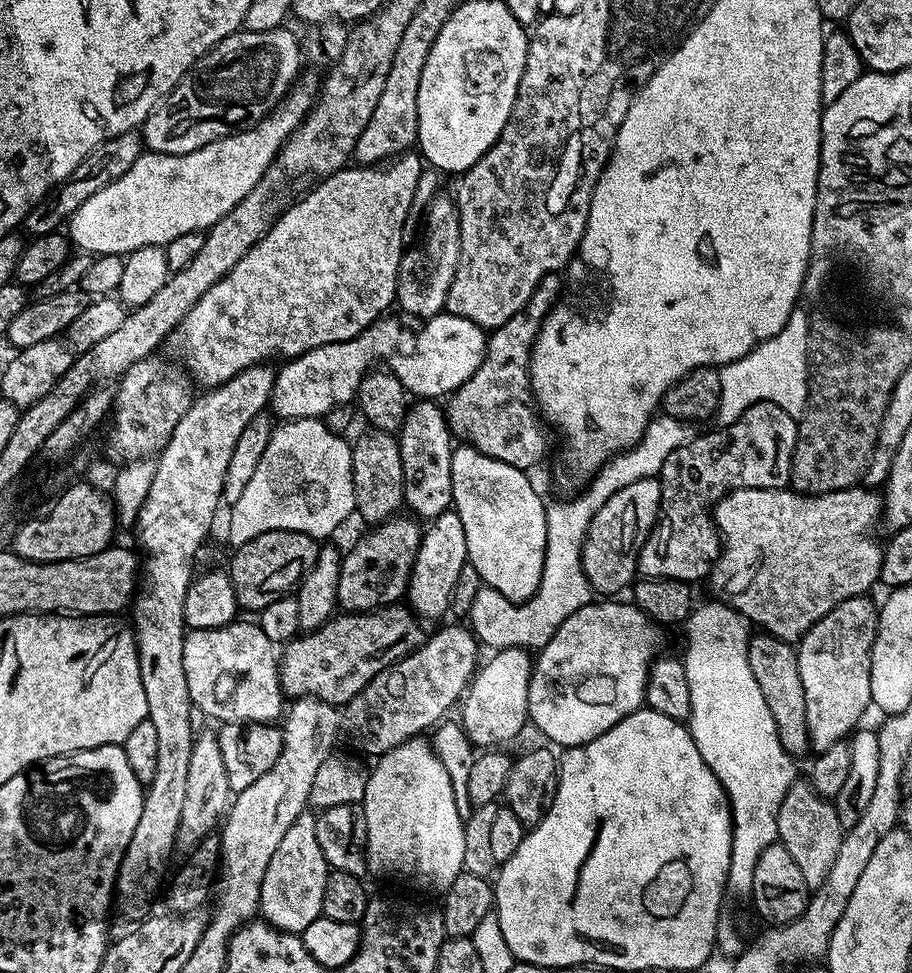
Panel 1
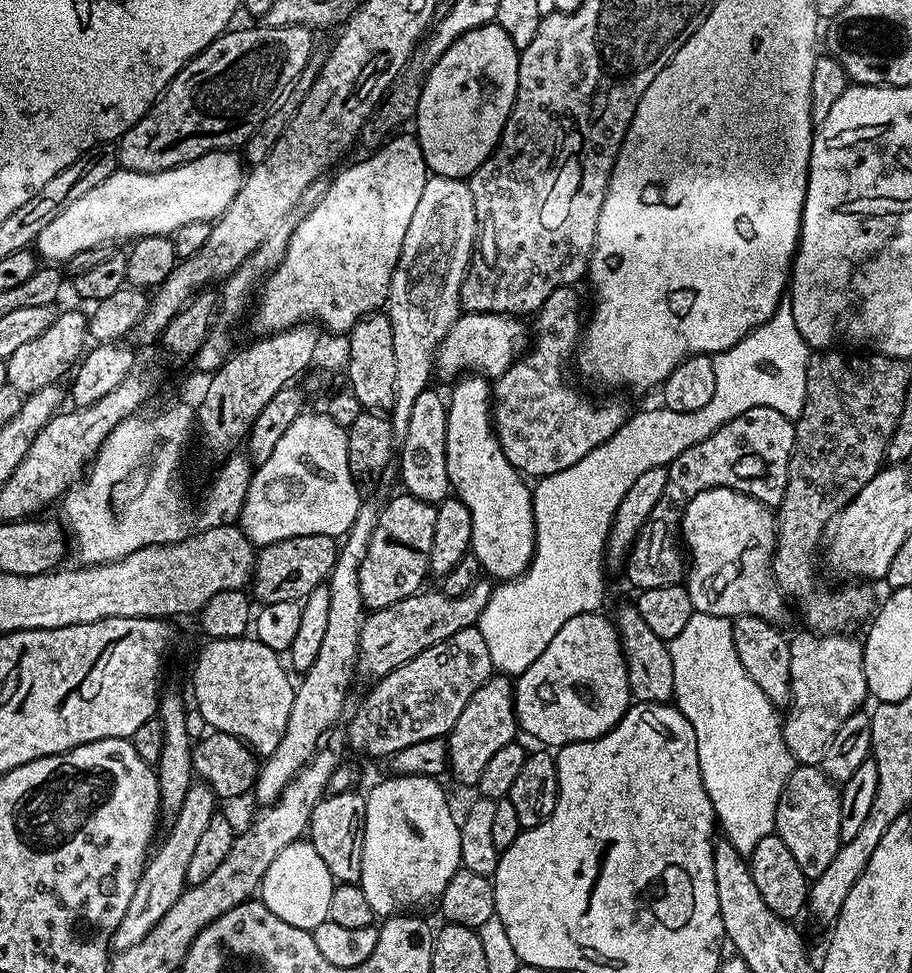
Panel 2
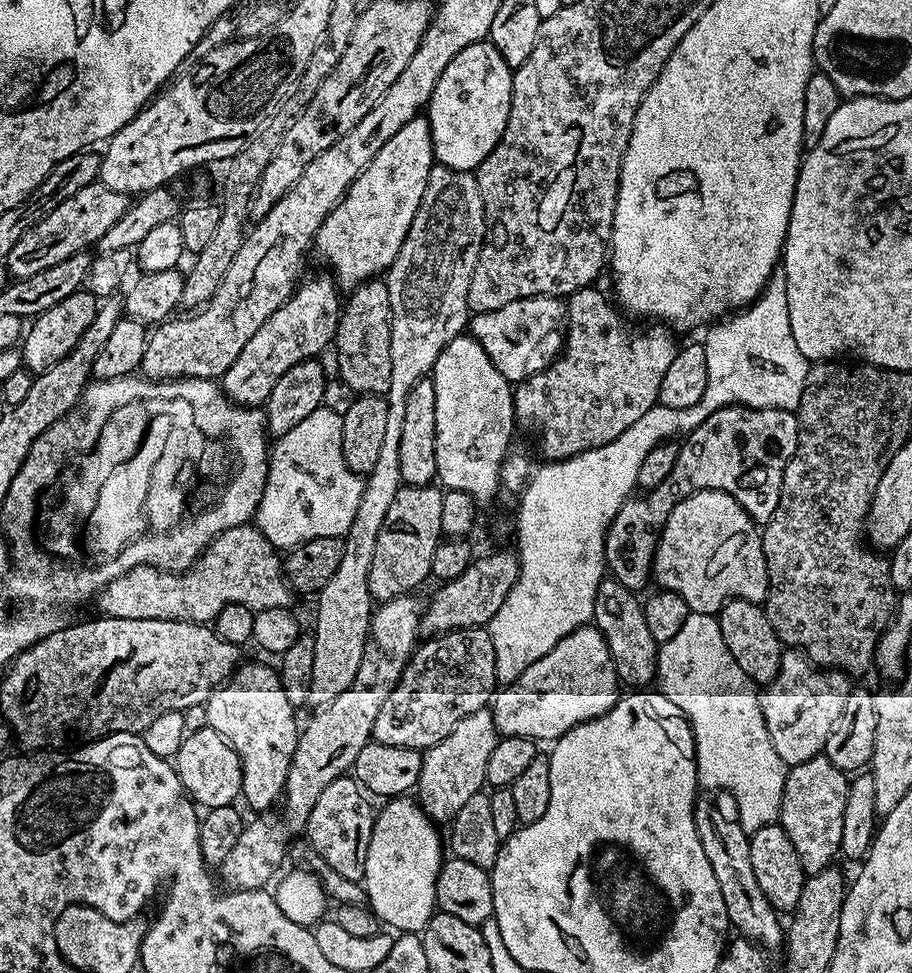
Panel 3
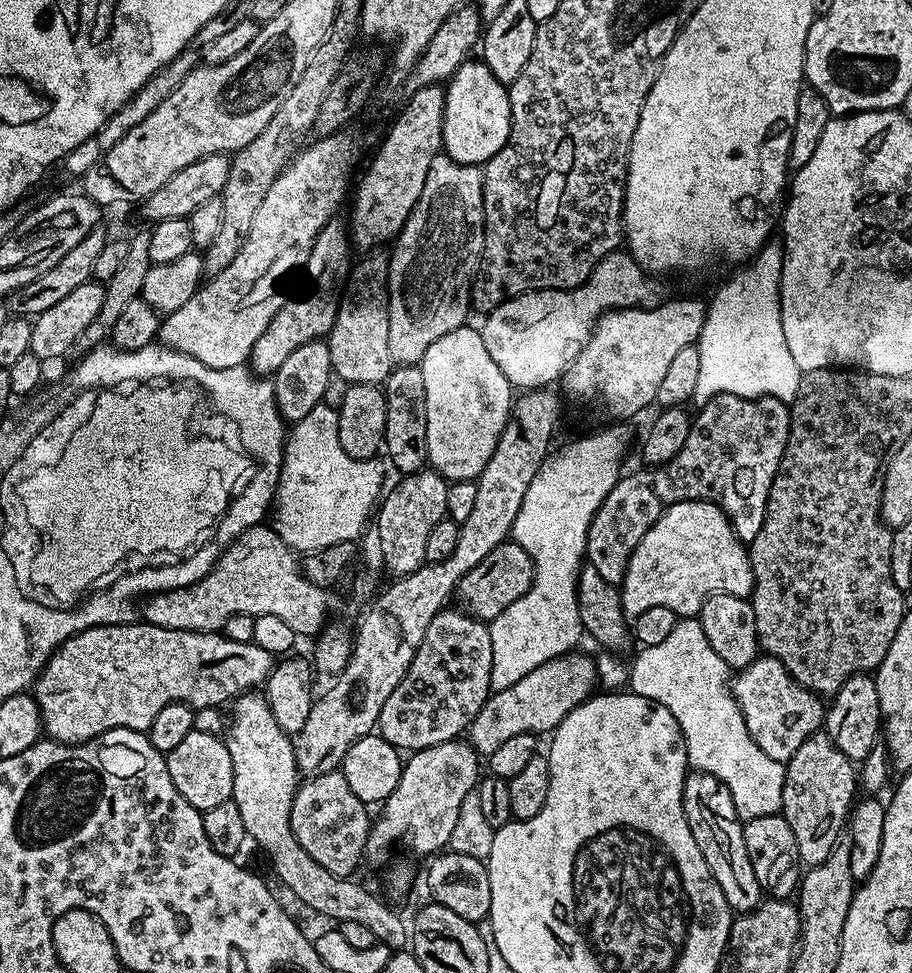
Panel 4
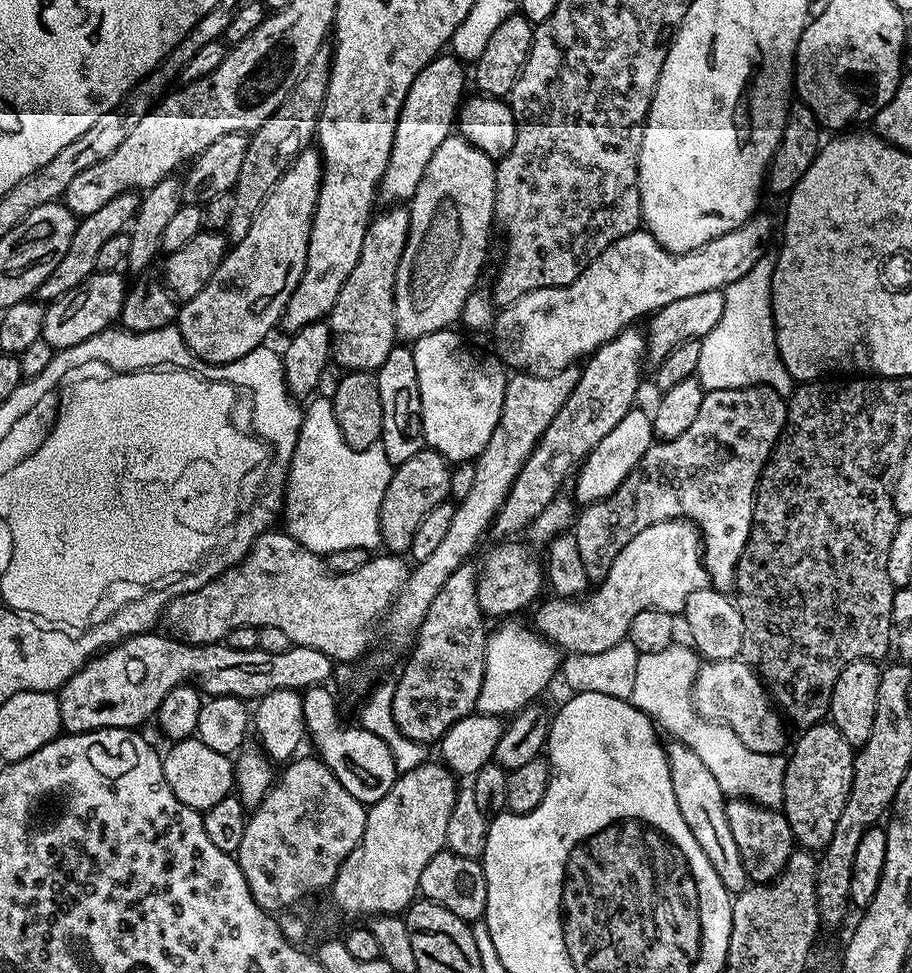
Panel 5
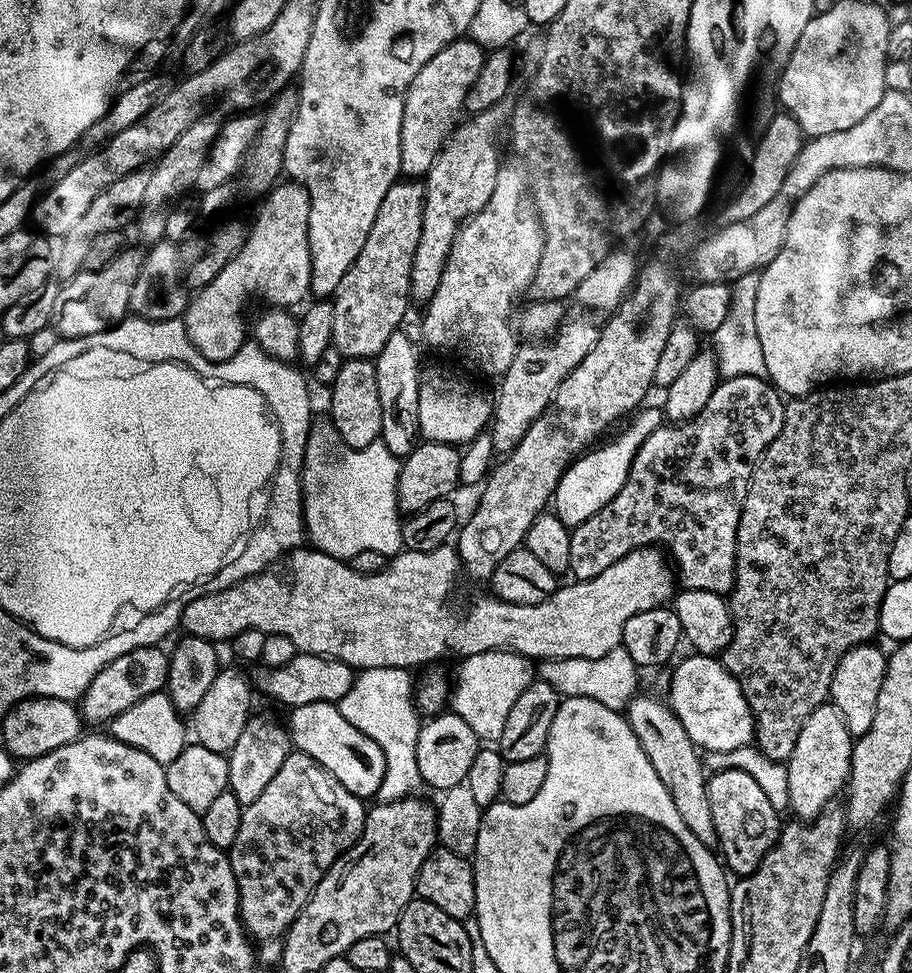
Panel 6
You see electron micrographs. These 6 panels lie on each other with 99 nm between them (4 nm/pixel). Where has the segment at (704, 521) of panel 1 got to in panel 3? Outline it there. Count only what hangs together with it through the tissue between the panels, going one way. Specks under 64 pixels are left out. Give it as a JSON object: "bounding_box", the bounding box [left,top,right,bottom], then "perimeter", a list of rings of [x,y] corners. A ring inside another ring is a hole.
{"bounding_box":[604,404,800,591],"perimeter":[[[730,404],[710,414],[710,418],[702,422],[702,426],[698,426],[683,437],[678,458],[674,462],[674,470],[670,470],[665,482],[660,482],[658,486],[649,489],[647,494],[636,494],[625,500],[612,521],[608,523],[608,531],[604,533],[604,566],[607,575],[627,589],[642,591],[644,579],[651,577],[659,531],[669,517],[669,511],[690,494],[702,490],[718,490],[730,494],[757,525],[767,524],[778,506],[784,471],[796,449],[799,433],[800,422],[797,413],[787,412],[781,408],[745,408],[739,404]]]}

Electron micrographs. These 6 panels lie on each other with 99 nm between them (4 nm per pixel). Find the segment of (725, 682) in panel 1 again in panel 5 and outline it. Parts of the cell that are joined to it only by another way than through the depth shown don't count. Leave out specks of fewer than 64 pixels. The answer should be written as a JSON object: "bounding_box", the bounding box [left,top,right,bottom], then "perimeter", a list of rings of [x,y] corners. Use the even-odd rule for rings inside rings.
{"bounding_box":[631,642,785,809],"perimeter":[[[674,642],[666,650],[658,650],[658,654],[639,654],[631,704],[639,712],[645,712],[665,733],[668,731],[672,740],[681,740],[690,746],[710,769],[710,774],[718,778],[718,786],[722,786],[725,797],[753,800],[767,808],[783,809],[785,757],[750,750],[728,724],[705,720],[697,712],[692,702],[692,687],[700,672],[702,657],[695,648],[680,643]]]}

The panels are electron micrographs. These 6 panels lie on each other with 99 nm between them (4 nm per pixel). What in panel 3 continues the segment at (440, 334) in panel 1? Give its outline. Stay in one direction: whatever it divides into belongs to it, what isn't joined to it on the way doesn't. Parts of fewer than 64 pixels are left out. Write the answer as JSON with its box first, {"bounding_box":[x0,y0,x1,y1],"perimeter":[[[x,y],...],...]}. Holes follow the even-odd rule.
{"bounding_box":[470,296,566,382],"perimeter":[[[531,296],[510,302],[502,310],[478,312],[471,317],[470,335],[486,350],[490,362],[509,382],[519,382],[548,367],[564,347],[562,329],[566,304],[554,296]]]}

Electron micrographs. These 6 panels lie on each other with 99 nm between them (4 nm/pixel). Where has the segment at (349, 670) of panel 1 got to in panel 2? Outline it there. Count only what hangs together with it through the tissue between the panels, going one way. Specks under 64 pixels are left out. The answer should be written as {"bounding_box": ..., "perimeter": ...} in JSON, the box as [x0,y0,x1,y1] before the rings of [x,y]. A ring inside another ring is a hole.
{"bounding_box":[356,578,493,678],"perimeter":[[[481,578],[461,596],[448,596],[442,590],[421,590],[410,598],[402,598],[402,602],[394,602],[394,606],[369,611],[364,625],[360,627],[356,672],[371,678],[382,677],[410,662],[410,658],[422,654],[422,650],[430,650],[430,646],[446,642],[446,638],[458,634],[458,630],[477,627],[482,610],[486,610],[486,602],[490,602],[493,587],[491,579]]]}

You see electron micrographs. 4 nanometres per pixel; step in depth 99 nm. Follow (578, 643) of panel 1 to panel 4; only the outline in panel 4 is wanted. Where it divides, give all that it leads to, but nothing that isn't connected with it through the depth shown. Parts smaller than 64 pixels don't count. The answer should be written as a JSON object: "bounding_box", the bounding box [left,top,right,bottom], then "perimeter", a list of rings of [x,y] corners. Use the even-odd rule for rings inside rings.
{"bounding_box":[466,650,598,758],"perimeter":[[[573,650],[566,656],[554,658],[538,666],[538,670],[530,670],[522,682],[514,682],[514,686],[501,692],[492,692],[466,729],[466,739],[473,750],[487,758],[494,754],[494,750],[498,750],[498,746],[502,746],[502,742],[518,734],[551,733],[570,710],[589,699],[594,692],[592,687],[598,684],[596,662],[591,655],[579,656],[578,653]]]}

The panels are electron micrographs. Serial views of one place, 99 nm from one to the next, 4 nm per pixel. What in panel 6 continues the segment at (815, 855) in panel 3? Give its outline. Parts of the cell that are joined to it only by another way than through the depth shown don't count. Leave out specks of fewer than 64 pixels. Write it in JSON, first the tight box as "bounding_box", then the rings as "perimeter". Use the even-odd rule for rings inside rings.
{"bounding_box":[786,702,853,822],"perimeter":[[[831,702],[820,704],[818,710],[806,718],[802,734],[798,734],[798,742],[794,742],[794,754],[790,754],[786,761],[788,808],[793,812],[793,817],[805,822],[813,820],[824,813],[839,792],[841,795],[845,791],[853,743],[853,736],[846,730],[846,722],[842,722],[842,714],[838,714],[838,706]]]}

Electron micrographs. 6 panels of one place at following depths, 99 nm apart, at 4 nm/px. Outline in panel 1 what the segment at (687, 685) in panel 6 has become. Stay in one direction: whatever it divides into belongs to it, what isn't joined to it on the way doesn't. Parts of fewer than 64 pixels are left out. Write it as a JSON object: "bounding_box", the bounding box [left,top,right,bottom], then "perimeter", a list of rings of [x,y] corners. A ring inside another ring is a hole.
{"bounding_box":[798,595,878,753],"perimeter":[[[867,595],[846,598],[846,602],[834,606],[830,614],[810,626],[810,630],[798,641],[798,674],[802,678],[802,690],[806,690],[806,726],[808,742],[813,753],[830,750],[830,746],[834,746],[834,742],[839,740],[848,740],[861,723],[859,720],[863,718],[864,711],[867,708],[869,710],[872,704],[871,648],[874,646],[878,608],[868,599]]]}

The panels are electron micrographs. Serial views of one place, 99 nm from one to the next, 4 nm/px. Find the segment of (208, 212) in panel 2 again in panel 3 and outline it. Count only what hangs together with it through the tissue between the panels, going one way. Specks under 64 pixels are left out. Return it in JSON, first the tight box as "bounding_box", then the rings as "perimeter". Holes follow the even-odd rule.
{"bounding_box":[6,182,129,280],"perimeter":[[[97,182],[78,190],[74,198],[66,198],[58,210],[50,210],[42,222],[38,222],[34,227],[27,228],[14,242],[6,261],[9,277],[21,280],[30,274],[38,274],[38,270],[46,270],[62,258],[70,258],[70,254],[85,251],[89,246],[94,246],[122,214],[126,214],[129,197],[118,194],[114,190],[105,188],[103,184]]]}

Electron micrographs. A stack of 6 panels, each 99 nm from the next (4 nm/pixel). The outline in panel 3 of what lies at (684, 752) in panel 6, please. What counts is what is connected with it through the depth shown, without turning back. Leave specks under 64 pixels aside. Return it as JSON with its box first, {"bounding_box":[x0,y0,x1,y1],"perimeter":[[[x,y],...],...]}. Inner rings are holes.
{"bounding_box":[694,790,786,950],"perimeter":[[[708,790],[697,795],[694,822],[698,838],[702,842],[702,850],[706,850],[706,858],[710,858],[710,866],[714,869],[714,878],[718,878],[718,890],[722,890],[722,902],[726,902],[729,925],[735,931],[737,928],[740,931],[737,933],[743,939],[751,940],[765,950],[779,949],[786,939],[786,928],[776,909],[770,906],[770,902],[766,902],[766,894],[762,894],[758,878],[754,878],[754,866],[750,863],[750,836],[742,830],[739,820],[736,819],[736,803],[732,795],[719,790]]]}

